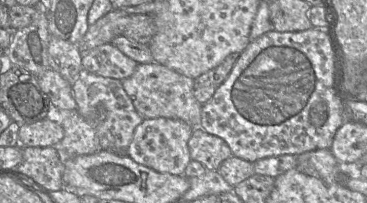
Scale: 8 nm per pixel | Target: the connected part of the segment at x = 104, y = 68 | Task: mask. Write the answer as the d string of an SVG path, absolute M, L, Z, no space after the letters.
M108 43L83 52L82 66L98 76L124 80L135 72L138 63Z

